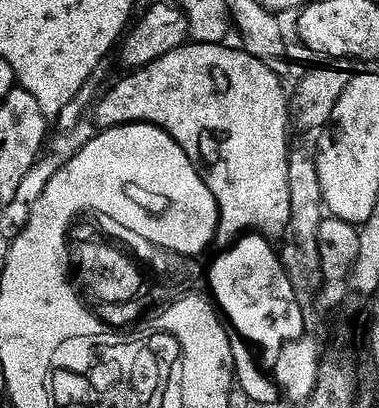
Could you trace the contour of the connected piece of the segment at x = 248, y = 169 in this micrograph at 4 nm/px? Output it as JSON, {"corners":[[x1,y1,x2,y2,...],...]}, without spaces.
{"corners":[[191,41,184,46,178,47,173,53,169,53,165,57,161,57,157,61,153,61,149,66,142,67,139,70,136,70,134,73,127,74,129,76,121,80,120,83,117,84,116,87,113,88,112,91,109,92,108,95,100,101,99,107,96,106,94,108,95,125,96,128,106,129,109,127,120,127,121,125,129,125,130,123,148,123,149,125,153,125,154,127,160,127,162,131,167,131,181,145,181,149,185,149,185,153,188,157,190,157,191,160,193,160,195,166,198,167,199,173,203,176,203,180,207,183,208,189,211,190,211,192,213,193,213,197,215,198,215,200,217,201,217,205,219,206,220,232,225,233,225,231,228,231,229,234,233,235,232,237,238,236,240,233,258,233,266,237,274,237,273,235,279,235,282,233,282,231,286,232,291,226,291,206,289,205,289,157,291,156,291,151,289,150,289,146,287,147,287,138,289,138,291,135,291,127,293,128,293,111,292,108,289,106,289,91,286,91,286,89,283,88,283,85,285,85,284,80,278,75,275,75,274,71,267,68,261,61,257,59,257,57,251,56,249,52,245,51,244,49,237,49,237,51,234,51,233,48,227,46,228,45,224,45,223,43,205,44]]}

